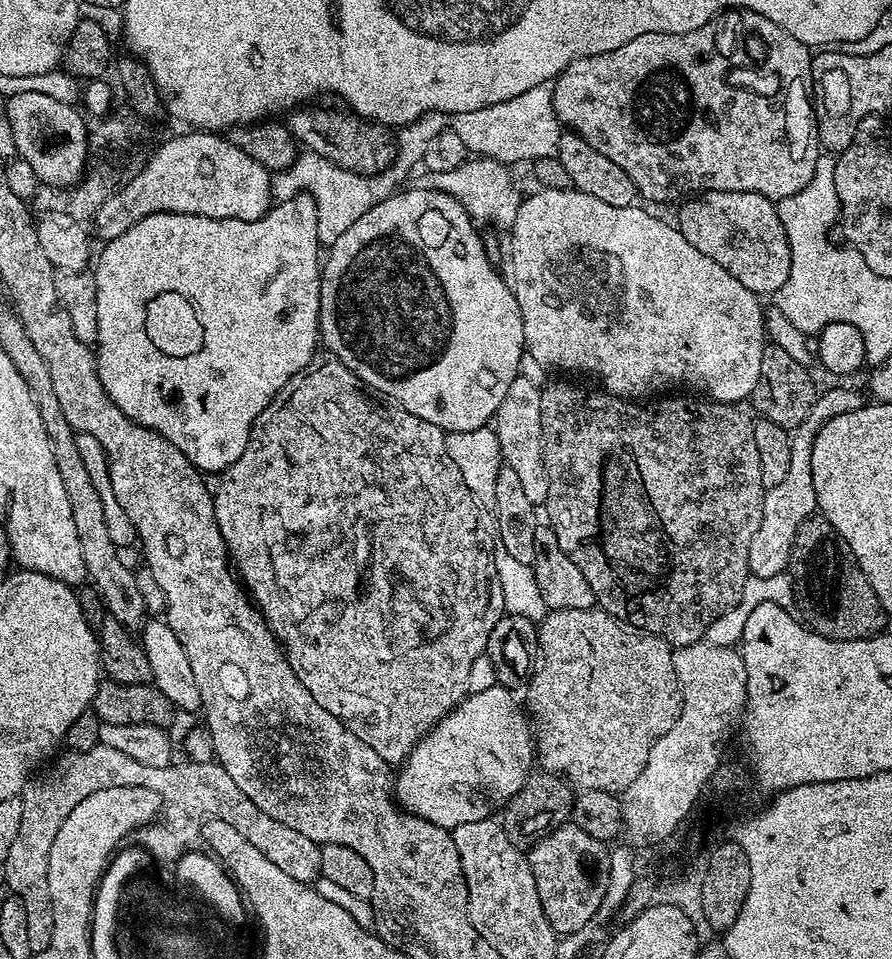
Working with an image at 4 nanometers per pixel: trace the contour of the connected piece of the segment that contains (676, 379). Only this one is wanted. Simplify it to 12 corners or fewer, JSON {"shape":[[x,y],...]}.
{"shape":[[521,199],[512,293],[544,368],[748,400],[756,293],[675,223]]}

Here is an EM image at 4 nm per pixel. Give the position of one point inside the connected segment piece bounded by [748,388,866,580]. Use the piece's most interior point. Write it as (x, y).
(786, 506)

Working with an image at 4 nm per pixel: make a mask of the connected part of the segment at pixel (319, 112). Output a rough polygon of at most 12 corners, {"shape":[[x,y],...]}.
{"shape":[[297,107],[292,137],[340,168],[373,176],[392,167],[385,125],[351,111]]}

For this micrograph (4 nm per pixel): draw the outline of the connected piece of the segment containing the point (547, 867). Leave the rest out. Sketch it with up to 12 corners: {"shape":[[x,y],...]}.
{"shape":[[569,822],[527,849],[560,936],[589,927],[609,845]]}

